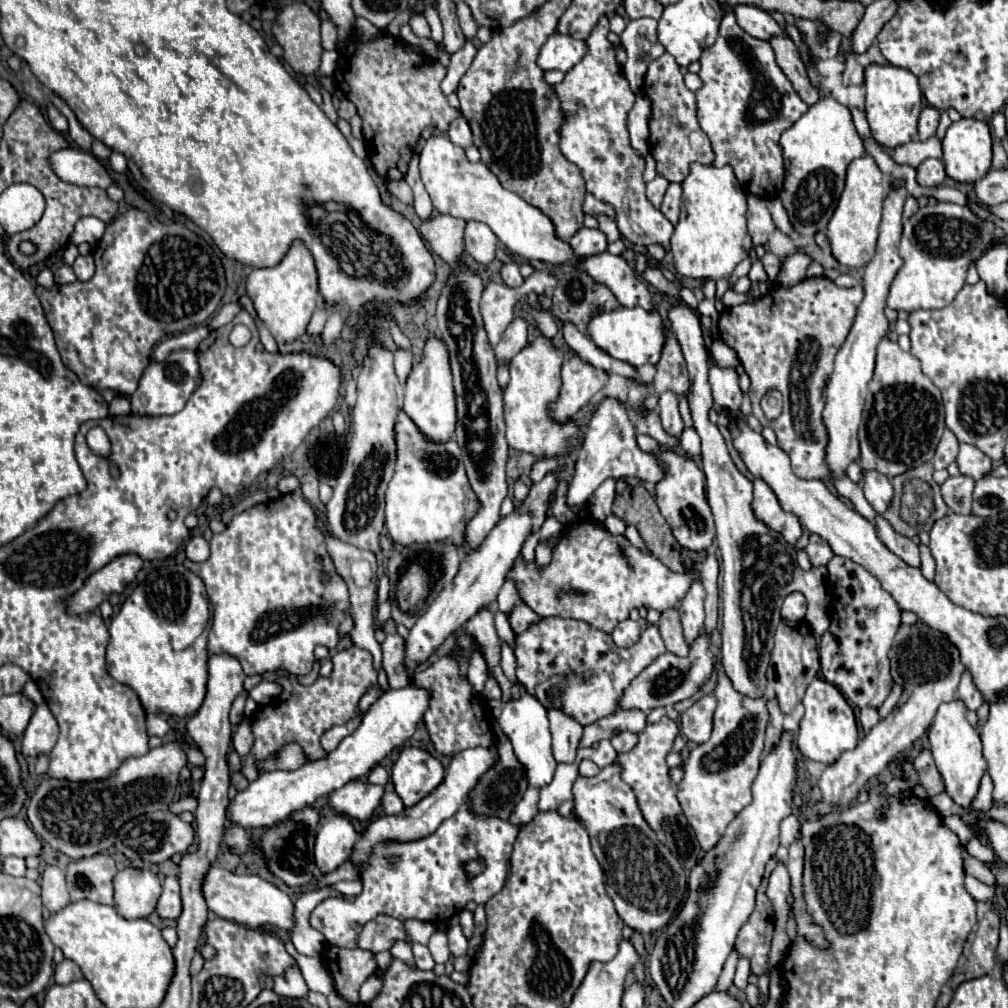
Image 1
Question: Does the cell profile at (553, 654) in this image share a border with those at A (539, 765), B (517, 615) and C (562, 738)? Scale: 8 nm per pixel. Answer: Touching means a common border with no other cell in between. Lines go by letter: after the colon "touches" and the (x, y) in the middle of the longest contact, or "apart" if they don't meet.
A: touches (536, 699)
B: touches (528, 627)
C: touches (567, 715)

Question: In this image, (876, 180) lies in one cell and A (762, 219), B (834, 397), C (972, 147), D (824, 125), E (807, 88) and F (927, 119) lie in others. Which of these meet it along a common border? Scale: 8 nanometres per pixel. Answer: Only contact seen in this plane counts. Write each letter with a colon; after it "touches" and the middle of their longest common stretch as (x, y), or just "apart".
A: apart
B: touches (878, 230)
C: apart
D: touches (843, 190)
E: apart
F: apart

